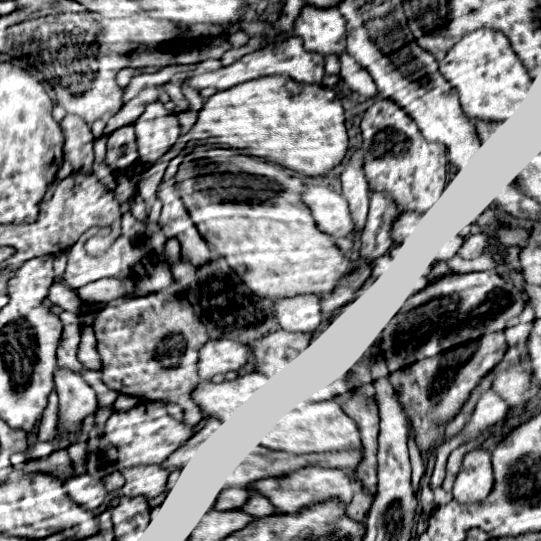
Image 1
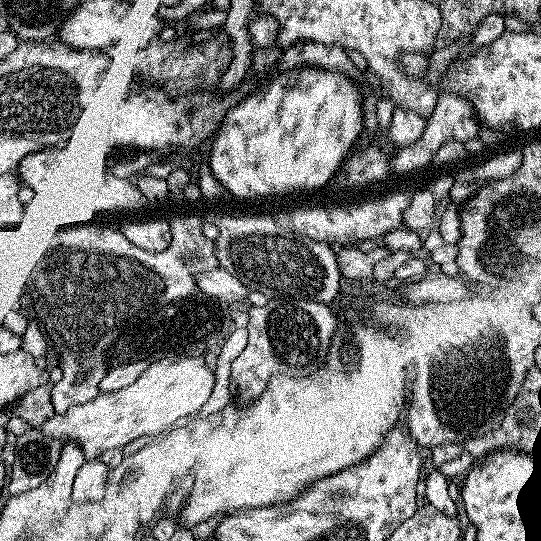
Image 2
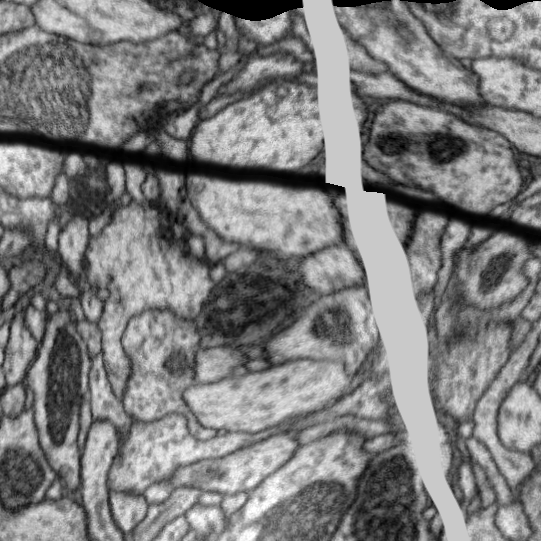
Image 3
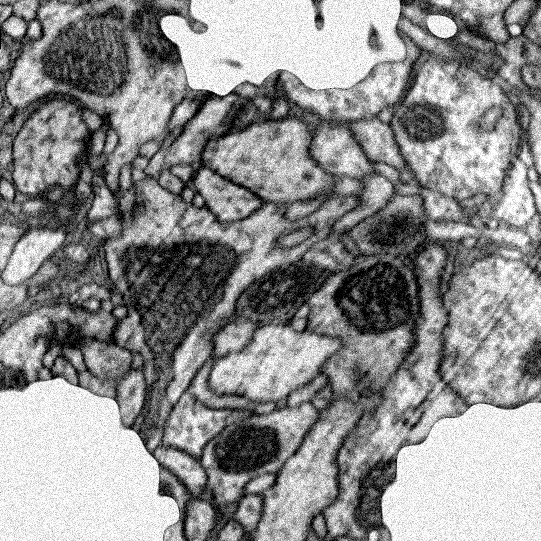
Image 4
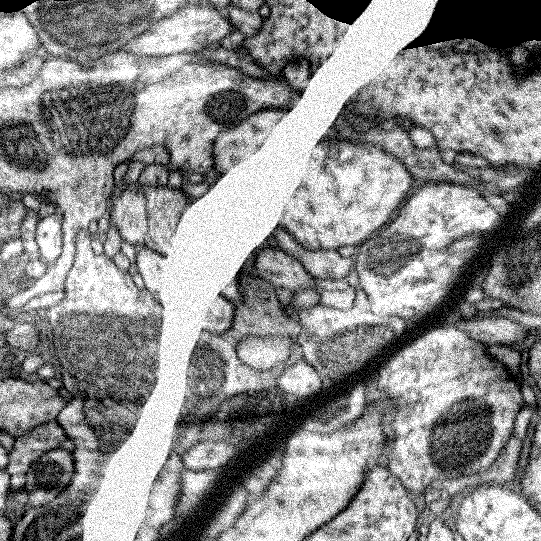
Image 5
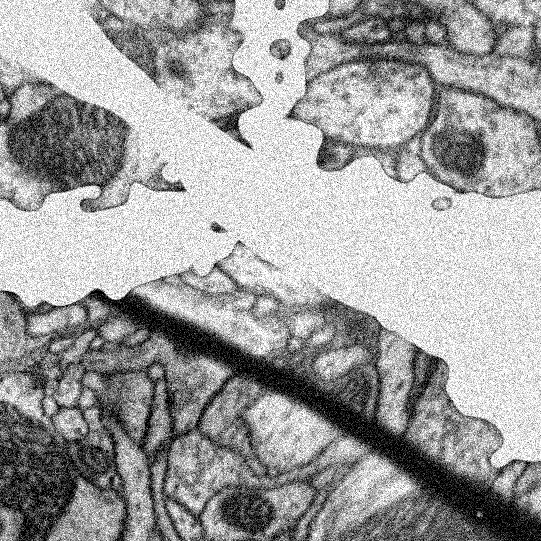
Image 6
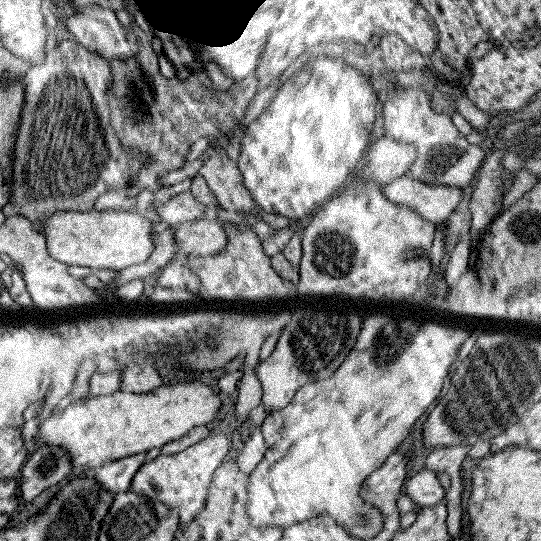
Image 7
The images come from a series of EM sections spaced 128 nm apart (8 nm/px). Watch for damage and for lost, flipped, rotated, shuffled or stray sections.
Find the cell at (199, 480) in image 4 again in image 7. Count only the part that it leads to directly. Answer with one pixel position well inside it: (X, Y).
(118, 476)

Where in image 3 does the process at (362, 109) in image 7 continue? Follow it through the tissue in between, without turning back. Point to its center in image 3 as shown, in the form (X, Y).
(253, 135)

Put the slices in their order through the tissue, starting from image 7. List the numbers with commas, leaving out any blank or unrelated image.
7, 2, 5, 4, 6, 3, 1

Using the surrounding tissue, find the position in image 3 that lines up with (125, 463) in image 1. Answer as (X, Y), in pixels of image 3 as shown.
(157, 485)

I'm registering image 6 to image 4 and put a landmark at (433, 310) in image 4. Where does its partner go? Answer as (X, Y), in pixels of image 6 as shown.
(389, 416)

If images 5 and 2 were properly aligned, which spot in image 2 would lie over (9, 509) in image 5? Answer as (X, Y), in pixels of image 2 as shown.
(9, 488)

